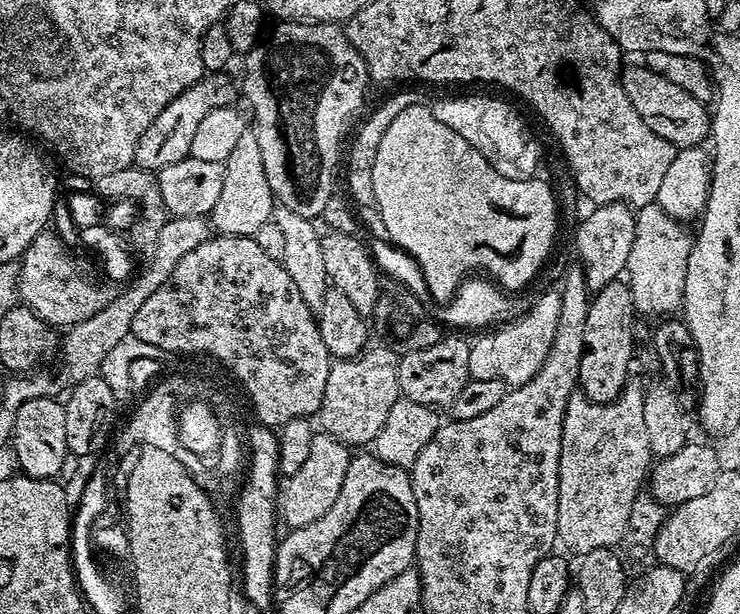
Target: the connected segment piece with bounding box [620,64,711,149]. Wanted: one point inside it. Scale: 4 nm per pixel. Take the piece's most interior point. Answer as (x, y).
(669, 110)

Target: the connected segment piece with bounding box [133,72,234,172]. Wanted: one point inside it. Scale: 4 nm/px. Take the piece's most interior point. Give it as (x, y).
(167, 139)

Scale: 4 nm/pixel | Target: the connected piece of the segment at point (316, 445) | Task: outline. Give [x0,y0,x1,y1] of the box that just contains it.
[279,430,349,529]

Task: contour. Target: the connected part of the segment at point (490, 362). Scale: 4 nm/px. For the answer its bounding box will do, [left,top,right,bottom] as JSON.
[469,291,560,386]

